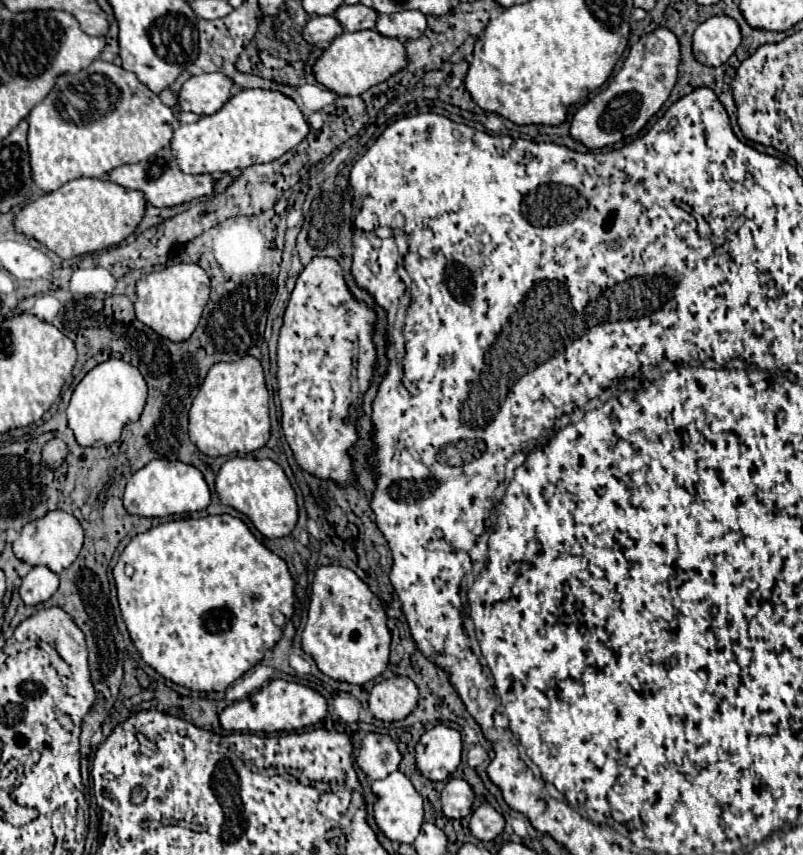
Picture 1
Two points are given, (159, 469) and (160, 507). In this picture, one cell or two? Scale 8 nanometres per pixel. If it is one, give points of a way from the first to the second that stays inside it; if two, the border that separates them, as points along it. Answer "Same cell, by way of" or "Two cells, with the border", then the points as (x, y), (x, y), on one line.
Same cell, by way of (163, 488)

